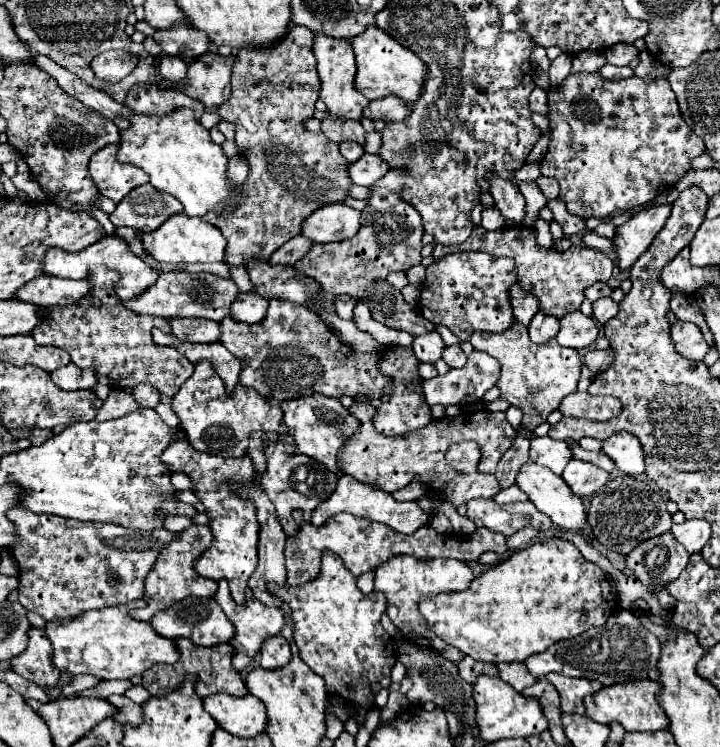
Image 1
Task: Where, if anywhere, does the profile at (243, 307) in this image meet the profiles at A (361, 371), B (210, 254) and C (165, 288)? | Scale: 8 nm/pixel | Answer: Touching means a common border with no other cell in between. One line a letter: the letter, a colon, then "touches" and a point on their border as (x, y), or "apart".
A: touches (251, 324)
B: apart
C: touches (234, 302)

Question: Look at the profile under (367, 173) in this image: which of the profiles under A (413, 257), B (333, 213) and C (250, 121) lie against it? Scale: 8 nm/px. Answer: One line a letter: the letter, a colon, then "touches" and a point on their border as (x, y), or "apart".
A: touches (381, 178)
B: apart
C: touches (348, 174)

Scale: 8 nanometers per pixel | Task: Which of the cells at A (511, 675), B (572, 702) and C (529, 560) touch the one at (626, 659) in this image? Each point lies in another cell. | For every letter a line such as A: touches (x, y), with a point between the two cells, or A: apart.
A: touches (529, 671)
B: touches (575, 677)
C: touches (572, 636)

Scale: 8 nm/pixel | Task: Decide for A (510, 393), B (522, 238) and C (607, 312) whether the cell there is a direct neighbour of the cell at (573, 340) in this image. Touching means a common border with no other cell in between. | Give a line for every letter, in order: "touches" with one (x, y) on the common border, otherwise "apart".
A: touches (564, 346)
B: touches (568, 311)
C: touches (596, 321)

